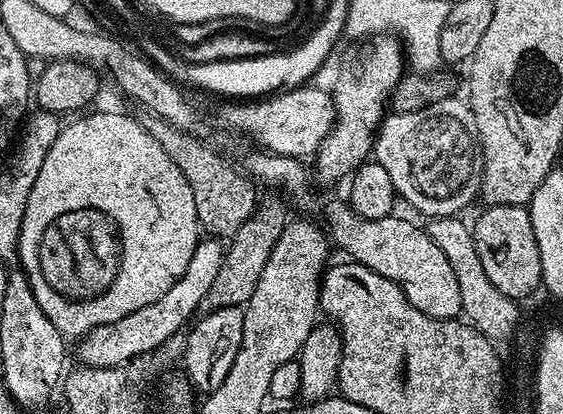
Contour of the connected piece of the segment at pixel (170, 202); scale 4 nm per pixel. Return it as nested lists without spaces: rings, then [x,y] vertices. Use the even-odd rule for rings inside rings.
[[[95,112],[95,113],[93,113],[93,114],[92,114],[92,116],[83,116],[83,117],[82,117],[82,116],[83,116],[83,115],[80,115],[80,116],[79,116],[79,117],[78,117],[78,118],[75,118],[75,119],[79,119],[79,118],[80,118],[80,120],[75,120],[75,121],[73,121],[73,122],[72,122],[72,124],[71,124],[71,125],[69,125],[69,126],[68,126],[68,124],[67,124],[67,125],[66,125],[66,126],[63,126],[63,127],[62,127],[62,128],[61,128],[61,130],[60,130],[60,132],[59,132],[59,133],[58,133],[58,134],[57,134],[57,138],[56,138],[56,141],[55,141],[55,142],[54,142],[54,143],[53,143],[53,146],[51,146],[51,147],[50,147],[50,149],[49,149],[49,154],[47,154],[47,155],[46,155],[46,157],[45,157],[45,162],[44,162],[44,163],[42,163],[42,167],[41,167],[41,172],[40,172],[40,173],[39,173],[39,175],[38,175],[38,176],[37,176],[37,182],[35,182],[35,183],[34,183],[34,185],[33,185],[33,190],[32,190],[32,193],[31,193],[31,194],[29,194],[29,200],[28,200],[28,205],[27,205],[27,206],[25,206],[25,214],[24,214],[24,218],[23,218],[23,221],[22,221],[22,222],[21,222],[21,228],[20,228],[20,234],[19,234],[19,244],[18,244],[18,251],[17,251],[17,260],[20,260],[20,262],[21,262],[21,263],[19,263],[19,264],[20,264],[20,265],[21,265],[21,269],[22,269],[22,271],[23,271],[23,273],[24,273],[24,275],[26,275],[26,276],[27,276],[27,280],[28,280],[28,281],[29,281],[29,283],[31,283],[31,286],[32,286],[32,290],[33,290],[33,294],[35,294],[35,295],[36,295],[36,298],[37,298],[37,303],[38,303],[38,305],[39,305],[39,306],[41,306],[41,310],[43,310],[43,311],[44,311],[44,314],[45,314],[45,316],[46,316],[46,318],[48,318],[48,320],[50,320],[50,321],[51,321],[51,322],[53,322],[53,326],[55,326],[55,327],[56,327],[56,328],[57,328],[57,330],[58,330],[58,331],[59,331],[59,332],[61,332],[61,333],[63,333],[63,335],[64,335],[64,337],[67,337],[67,338],[71,338],[71,336],[75,336],[75,337],[74,337],[74,338],[82,338],[82,337],[84,337],[84,336],[86,336],[86,335],[87,335],[87,333],[89,333],[89,332],[92,332],[92,330],[93,330],[93,329],[95,329],[95,328],[96,328],[96,327],[97,327],[97,326],[101,326],[101,325],[102,325],[102,324],[108,324],[108,323],[109,323],[109,322],[117,322],[117,318],[125,318],[125,317],[126,317],[126,316],[128,316],[128,315],[129,315],[129,314],[133,314],[133,310],[141,310],[141,306],[149,306],[149,302],[157,302],[157,298],[161,298],[161,294],[165,294],[165,290],[169,290],[169,286],[173,286],[173,282],[177,282],[177,281],[178,281],[178,280],[179,280],[179,279],[180,279],[180,278],[181,278],[181,274],[185,274],[185,270],[186,270],[186,269],[187,269],[187,267],[188,267],[188,266],[189,266],[189,258],[193,258],[193,250],[197,250],[197,246],[198,246],[198,245],[199,245],[199,242],[200,242],[200,239],[201,239],[201,229],[200,229],[200,226],[199,226],[199,219],[198,219],[198,218],[197,218],[197,206],[196,206],[196,205],[195,205],[195,204],[194,204],[194,203],[193,203],[193,190],[189,190],[189,182],[185,182],[185,174],[181,174],[181,170],[177,170],[177,162],[173,162],[173,158],[169,158],[169,154],[168,154],[168,153],[167,153],[167,152],[166,152],[166,151],[165,151],[165,150],[161,150],[161,142],[157,142],[157,141],[155,141],[155,140],[154,140],[154,139],[153,139],[153,134],[149,134],[149,133],[148,133],[148,132],[147,132],[147,131],[146,131],[146,130],[145,130],[145,129],[144,129],[144,128],[143,128],[143,127],[141,127],[141,126],[140,126],[140,124],[139,124],[139,121],[138,121],[138,119],[136,119],[136,117],[135,117],[135,116],[134,116],[134,115],[132,115],[132,116],[122,116],[122,114],[121,114],[121,113],[119,113],[119,112]]]

